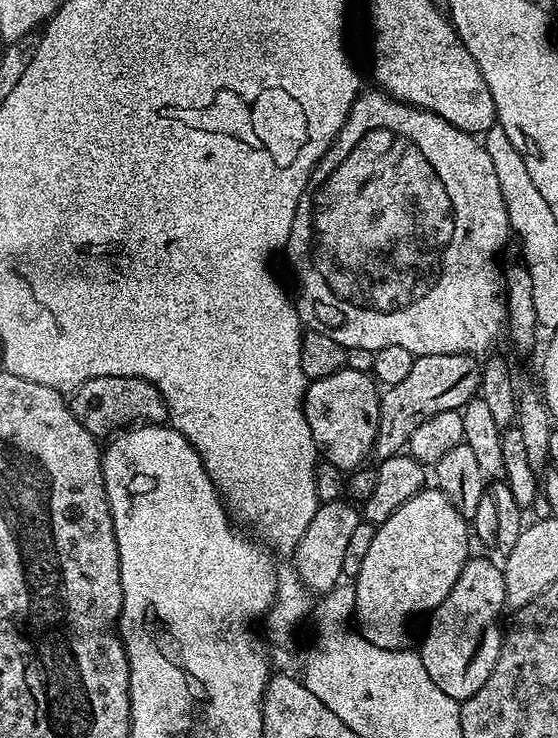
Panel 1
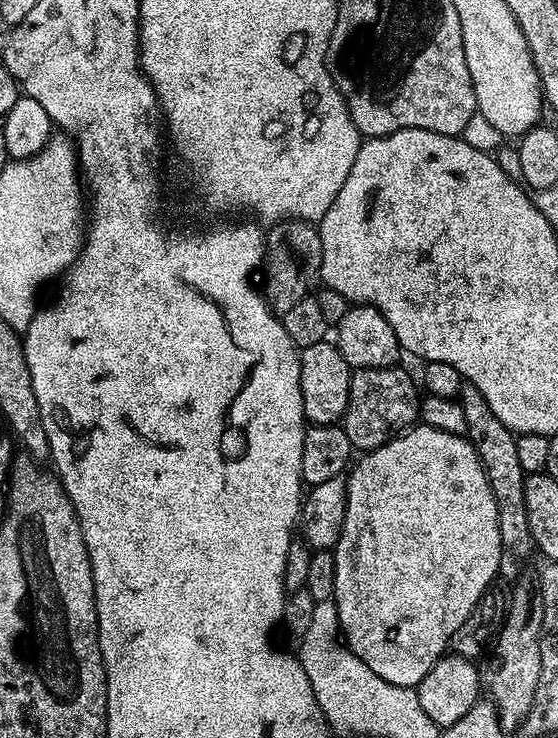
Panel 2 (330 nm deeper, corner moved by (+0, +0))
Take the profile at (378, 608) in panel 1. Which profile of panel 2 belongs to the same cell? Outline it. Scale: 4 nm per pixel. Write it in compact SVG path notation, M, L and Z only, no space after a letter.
M423 422L417 423L407 432L400 433L390 442L378 446L374 451L363 453L351 465L346 479L348 482L346 522L342 522L342 534L334 549L336 557L334 599L343 643L355 656L362 658L362 662L366 662L366 666L370 666L370 670L374 670L378 678L394 686L416 688L422 682L422 678L430 674L432 667L440 661L440 657L449 651L454 630L458 630L458 626L462 626L462 622L470 618L476 603L493 587L492 579L500 576L502 530L498 528L498 502L492 493L492 487L479 454L468 437L446 434L442 430L434 430L434 426Z

